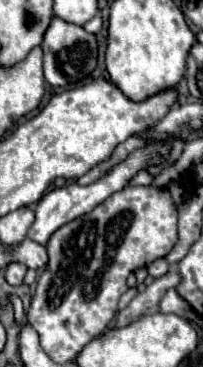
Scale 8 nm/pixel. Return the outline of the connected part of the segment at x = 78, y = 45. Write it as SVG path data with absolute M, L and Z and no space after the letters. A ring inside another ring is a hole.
M54 16L44 40L42 40L42 50L44 50L44 76L52 86L60 86L60 88L68 88L68 86L76 86L80 82L84 82L96 68L96 60L98 60L98 44L96 44L96 36L88 34L82 26L64 22L62 18Z

